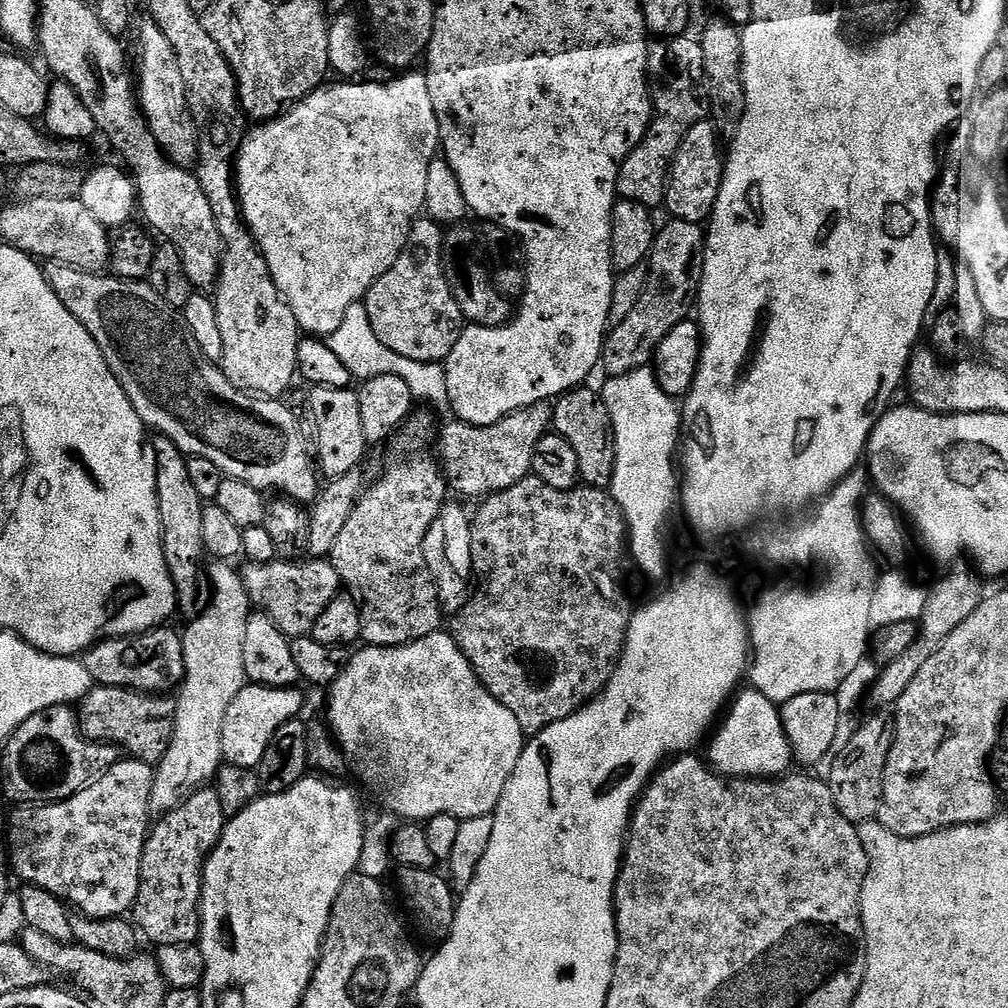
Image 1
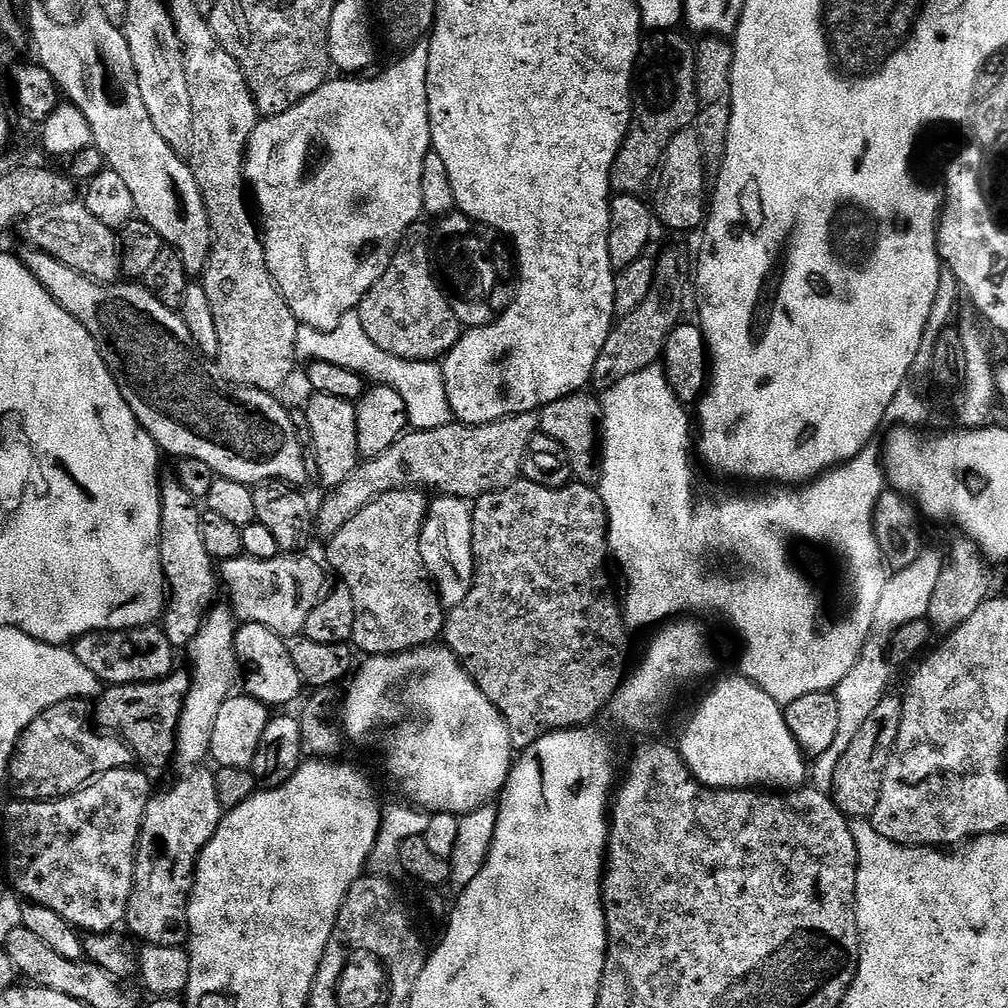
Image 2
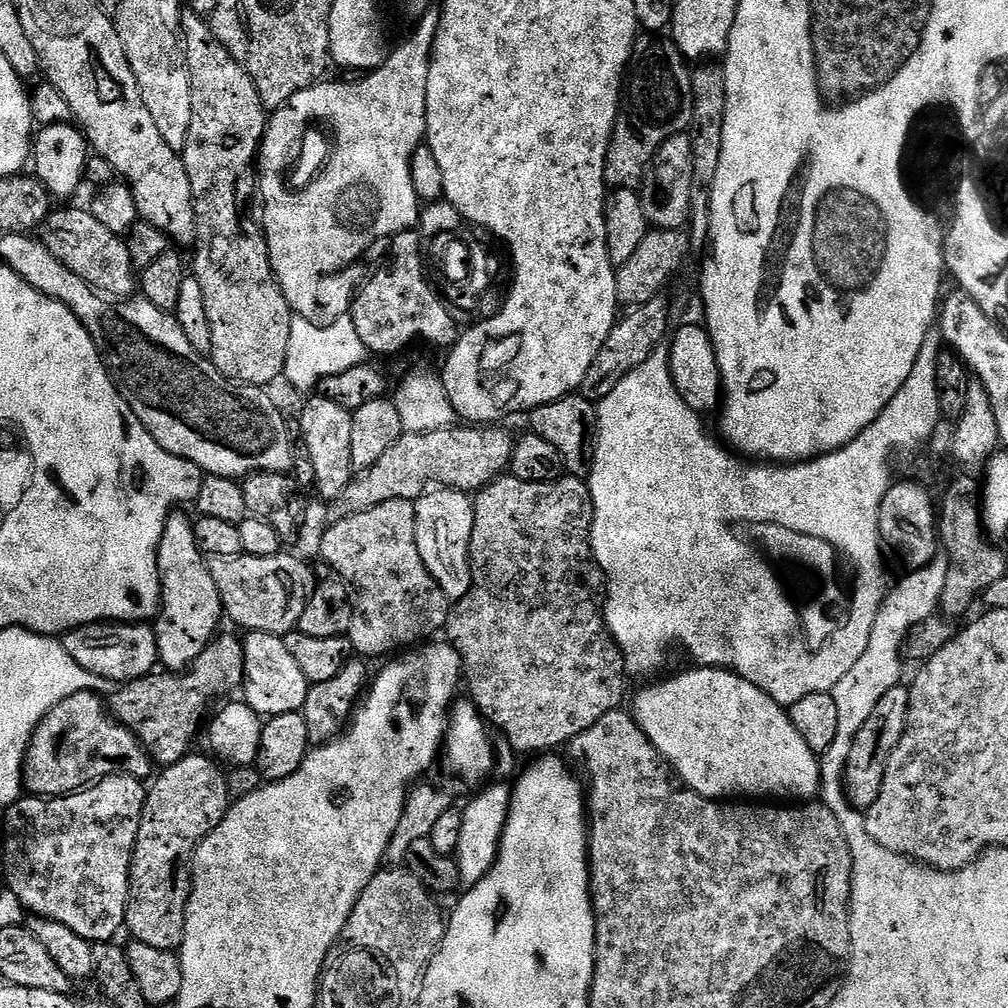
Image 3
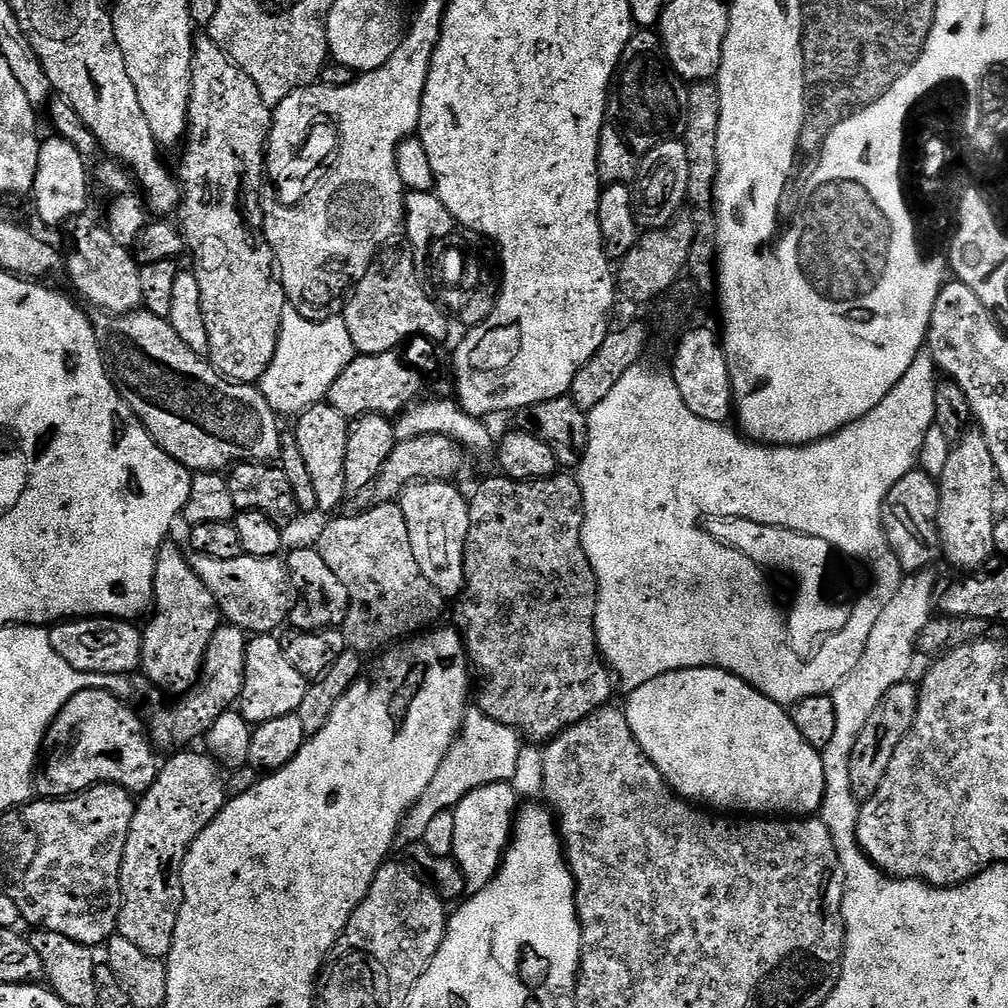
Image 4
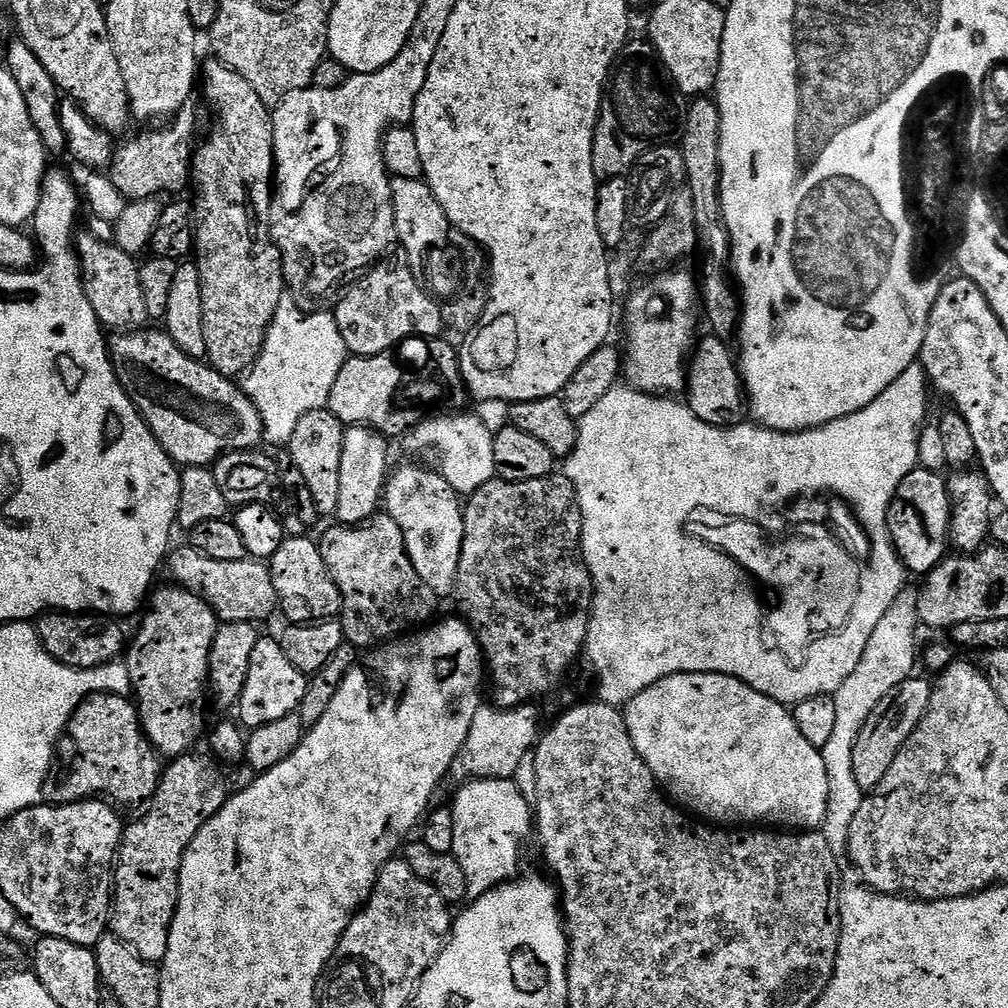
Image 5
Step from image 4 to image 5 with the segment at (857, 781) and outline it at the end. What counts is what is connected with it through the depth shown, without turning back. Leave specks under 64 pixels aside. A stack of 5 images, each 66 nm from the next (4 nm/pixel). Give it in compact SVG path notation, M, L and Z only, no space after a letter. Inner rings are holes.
M909 678L898 682L874 710L870 710L870 718L866 718L866 726L862 726L862 734L858 734L858 742L854 742L854 778L858 782L859 791L867 794L886 778L886 770L894 766L894 758L902 750L902 746L914 734L914 730L922 722L926 710L930 706L932 684L929 681Z

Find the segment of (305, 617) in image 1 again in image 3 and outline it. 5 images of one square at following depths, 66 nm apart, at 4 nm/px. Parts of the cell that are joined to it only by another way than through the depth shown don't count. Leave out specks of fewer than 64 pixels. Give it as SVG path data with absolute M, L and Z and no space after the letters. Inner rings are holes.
M281 550L270 558L235 556L225 560L208 560L210 574L218 586L224 603L224 616L248 632L265 632L287 636L299 625L302 610L310 602L316 589L317 573L304 560Z

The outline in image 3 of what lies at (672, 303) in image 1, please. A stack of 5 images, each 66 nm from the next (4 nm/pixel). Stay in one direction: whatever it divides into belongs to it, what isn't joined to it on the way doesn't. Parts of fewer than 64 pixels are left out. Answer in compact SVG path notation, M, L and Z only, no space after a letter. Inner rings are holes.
M658 295L650 302L633 307L629 311L632 313L625 320L623 317L612 328L612 333L606 338L602 350L598 350L598 358L594 358L590 370L586 370L586 378L578 389L579 395L593 402L604 400L606 394L610 394L610 390L618 386L623 376L642 366L642 362L646 362L646 358L650 358L650 354L654 354L654 350L665 343L670 327L668 328L668 304L664 299L663 295Z

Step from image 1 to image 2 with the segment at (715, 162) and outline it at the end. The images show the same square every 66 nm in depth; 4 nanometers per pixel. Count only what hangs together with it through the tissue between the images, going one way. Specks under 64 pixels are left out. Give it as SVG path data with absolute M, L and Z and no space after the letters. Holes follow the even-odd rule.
M695 131L676 132L674 138L668 141L668 149L664 151L663 161L658 169L658 184L660 180L660 201L654 204L654 212L668 228L676 232L692 232L701 227L706 219L706 188L704 192L704 171L706 165L704 155L700 153L700 143Z

